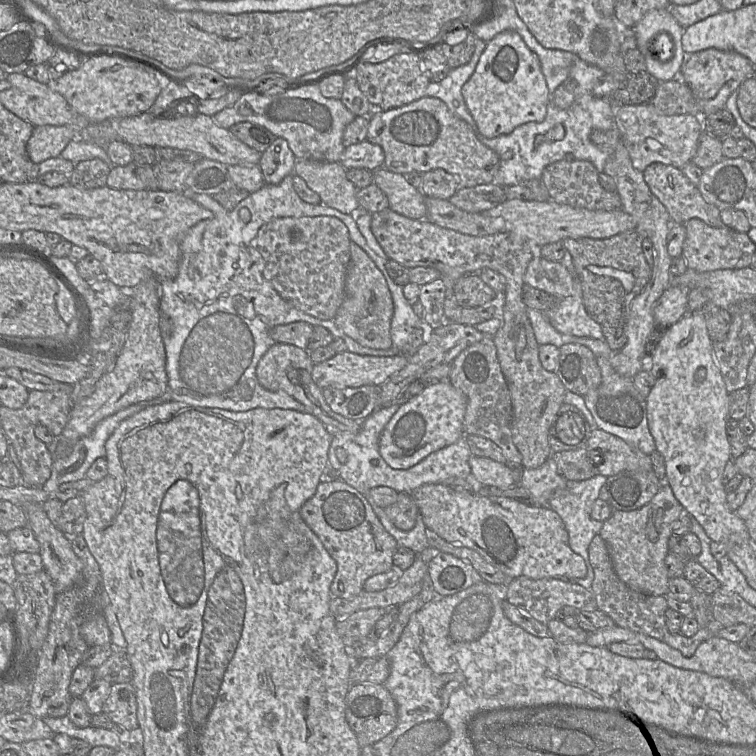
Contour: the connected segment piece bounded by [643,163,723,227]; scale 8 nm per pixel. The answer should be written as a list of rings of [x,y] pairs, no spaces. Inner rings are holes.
[[[652,163],[644,170],[643,176],[650,191],[666,208],[673,224],[684,225],[690,219],[696,218],[711,227],[723,226],[721,210],[703,198],[698,187],[690,182],[681,169],[662,163]]]

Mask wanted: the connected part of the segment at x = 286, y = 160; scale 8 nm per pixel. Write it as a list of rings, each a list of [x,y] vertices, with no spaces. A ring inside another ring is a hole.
[[[276,137],[272,144],[261,153],[259,168],[265,184],[279,184],[286,176],[294,175],[295,156],[287,141]]]

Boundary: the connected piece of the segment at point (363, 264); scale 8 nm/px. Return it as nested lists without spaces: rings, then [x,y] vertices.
[[[351,242],[345,298],[333,319],[335,324],[362,346],[387,350],[392,347],[390,329],[393,313],[392,295],[382,272],[359,245]]]

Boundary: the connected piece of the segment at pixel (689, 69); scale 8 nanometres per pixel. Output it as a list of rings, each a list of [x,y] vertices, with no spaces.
[[[705,49],[686,56],[679,78],[691,89],[701,103],[703,114],[724,108],[730,95],[748,78],[754,77],[755,66],[734,51]]]

